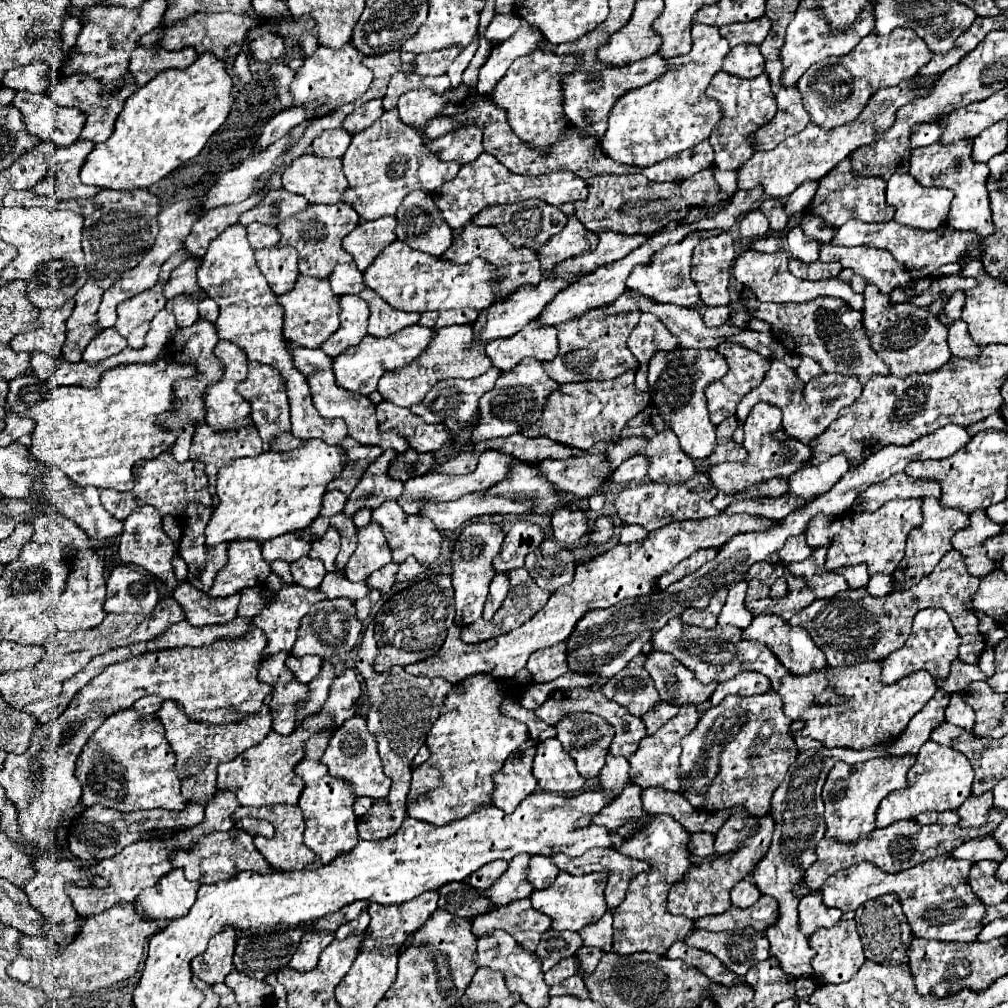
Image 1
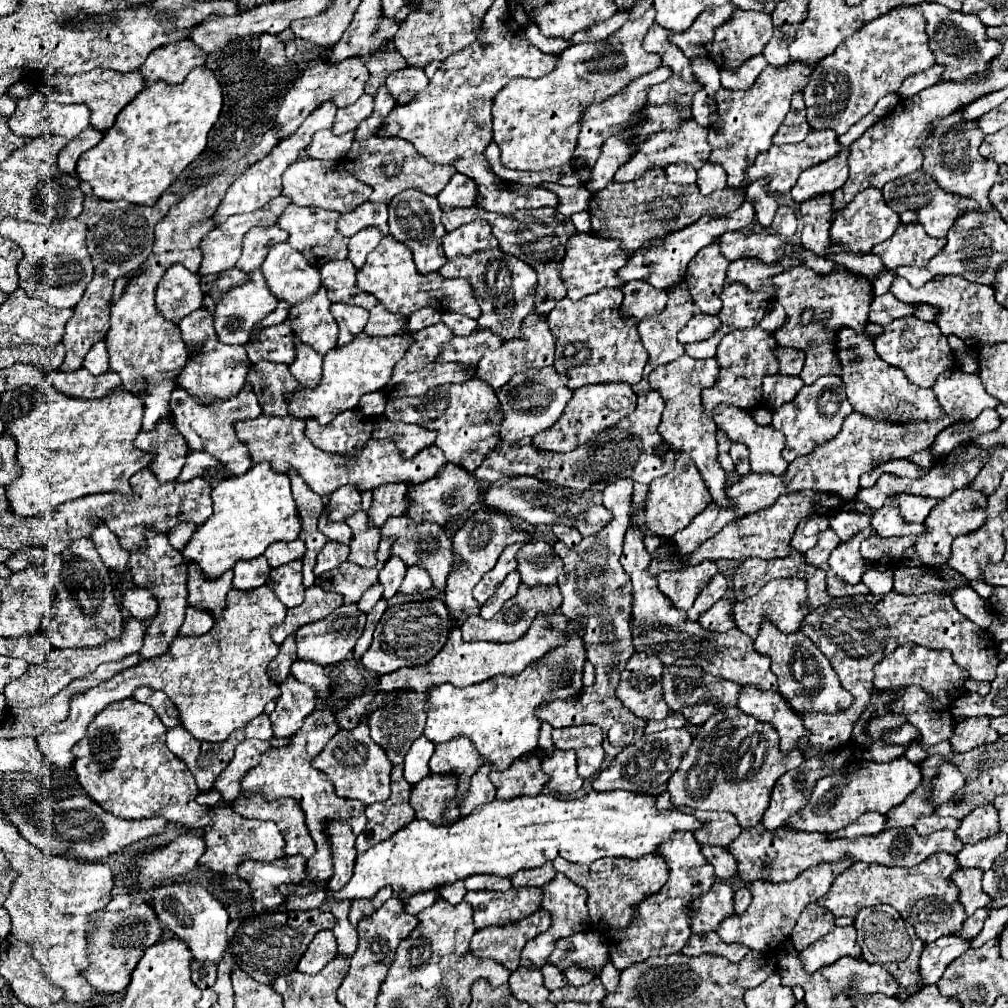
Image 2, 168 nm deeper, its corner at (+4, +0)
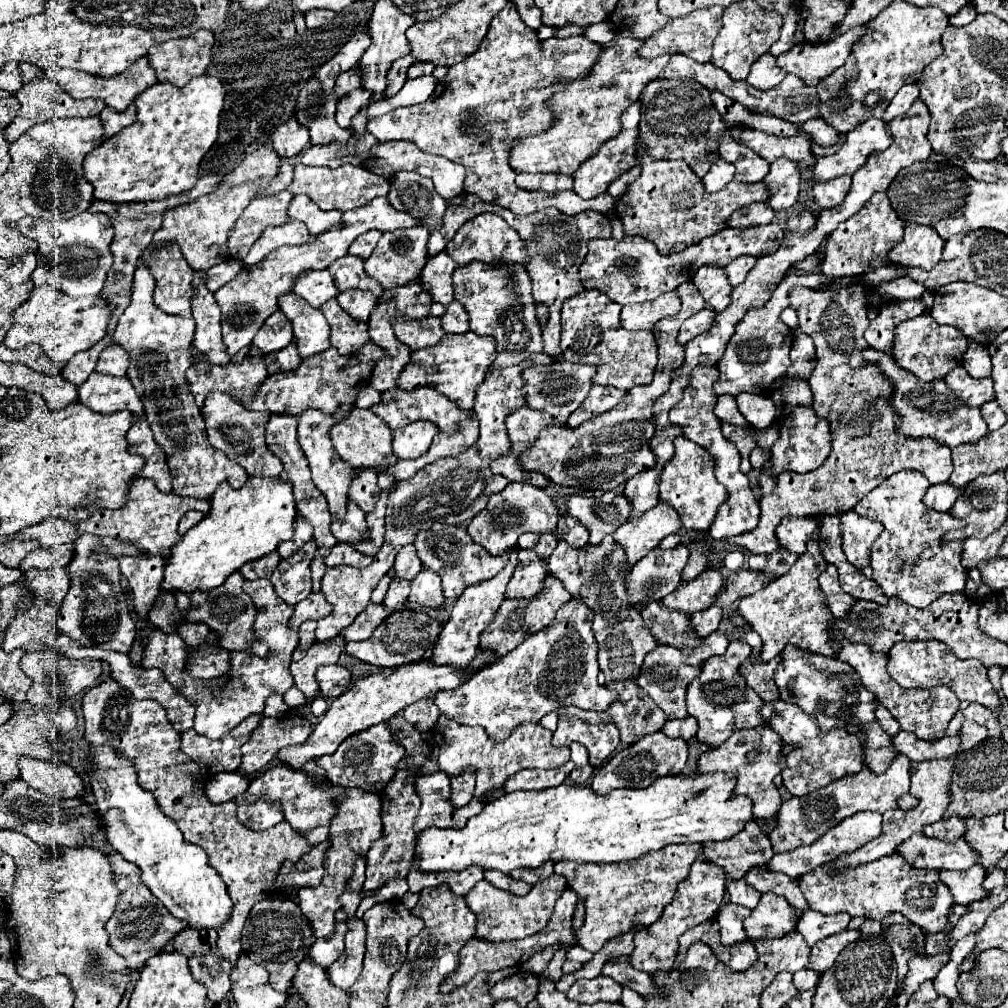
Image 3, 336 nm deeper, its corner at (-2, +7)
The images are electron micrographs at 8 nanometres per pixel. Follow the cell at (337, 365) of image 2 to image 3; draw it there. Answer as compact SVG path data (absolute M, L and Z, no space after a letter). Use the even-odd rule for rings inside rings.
M368 341L356 355L352 355L358 365L344 367L350 357L338 355L334 347L330 347L324 353L318 353L310 359L304 359L296 371L280 371L270 375L256 393L254 401L248 405L248 409L254 411L270 411L270 413L288 413L288 415L300 415L308 409L324 411L326 415L334 415L340 407L352 407L356 403L356 395L360 387L366 387L370 383L372 371L380 359L384 359L384 351L376 347L376 343Z

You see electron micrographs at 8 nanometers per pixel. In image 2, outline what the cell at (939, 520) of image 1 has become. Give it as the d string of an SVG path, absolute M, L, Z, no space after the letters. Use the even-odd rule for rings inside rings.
M964 486L958 488L956 492L952 492L948 498L944 498L932 512L930 518L926 518L926 534L920 534L916 538L916 552L920 556L920 560L924 564L942 564L950 558L950 544L956 536L960 534L970 534L974 530L978 530L984 522L986 522L986 506L988 506L988 498L986 494L974 490L972 486Z

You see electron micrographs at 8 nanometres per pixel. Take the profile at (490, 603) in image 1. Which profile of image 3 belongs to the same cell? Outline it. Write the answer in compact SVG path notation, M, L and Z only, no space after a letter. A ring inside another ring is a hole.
M520 549L516 571L514 571L514 575L508 583L508 589L506 589L506 599L534 597L544 587L546 575L548 575L548 569L542 565L540 557L534 551Z

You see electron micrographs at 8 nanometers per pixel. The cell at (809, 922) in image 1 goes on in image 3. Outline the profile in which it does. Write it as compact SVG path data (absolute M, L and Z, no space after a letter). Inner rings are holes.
M804 911L804 915L800 917L800 923L796 925L796 931L802 933L804 941L808 943L808 947L812 947L816 941L826 939L834 933L840 933L848 927L848 921L852 917L844 915L844 913L836 913L836 915L824 915L818 911Z

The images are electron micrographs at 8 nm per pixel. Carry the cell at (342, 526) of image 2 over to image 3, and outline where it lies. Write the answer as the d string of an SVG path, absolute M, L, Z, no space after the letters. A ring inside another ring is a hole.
M342 407L336 411L336 415L324 415L320 411L304 411L300 417L298 417L298 443L304 451L304 455L308 457L308 465L310 465L310 471L312 471L312 481L314 485L326 495L328 499L328 509L332 513L332 517L336 519L342 519L344 517L344 511L346 511L346 503L348 503L348 487L350 487L350 481L352 481L352 467L348 463L344 463L336 451L332 449L332 443L330 443L330 437L328 437L328 429L340 421L344 415L348 415L352 407Z

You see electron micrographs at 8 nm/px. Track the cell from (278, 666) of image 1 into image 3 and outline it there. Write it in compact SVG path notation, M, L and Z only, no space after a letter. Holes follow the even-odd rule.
M304 621L304 623L300 625L300 629L298 629L298 633L300 633L300 643L298 643L296 651L292 653L292 661L300 661L300 659L306 655L308 647L310 647L312 641L314 641L314 631L316 631L316 621Z

